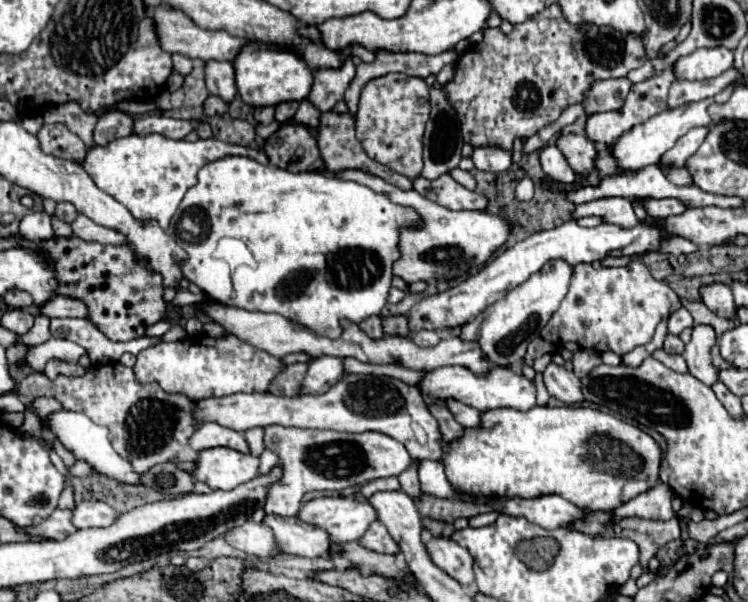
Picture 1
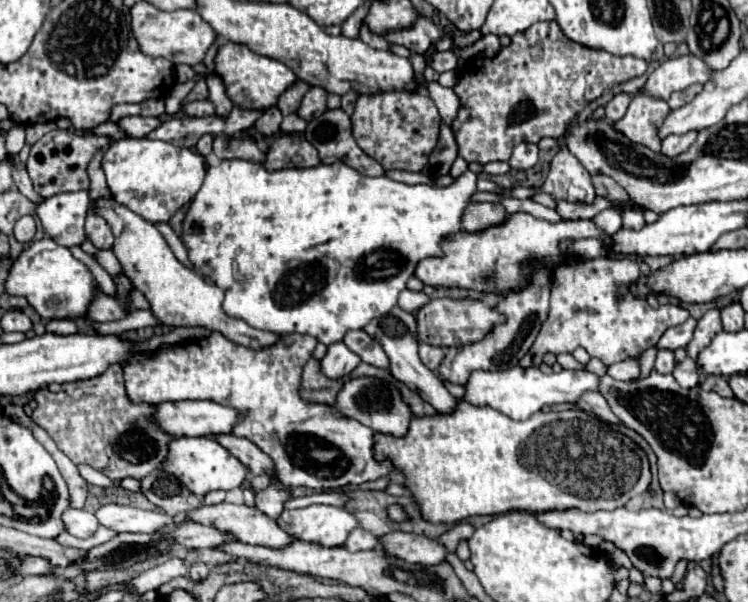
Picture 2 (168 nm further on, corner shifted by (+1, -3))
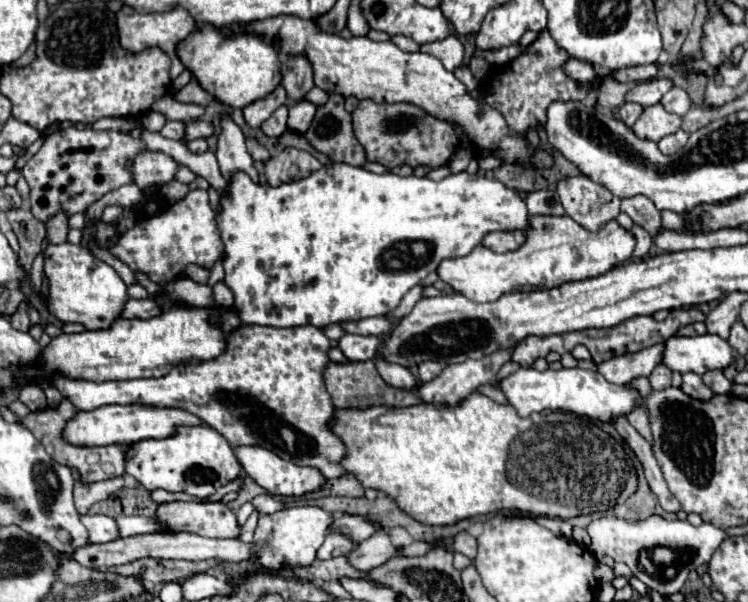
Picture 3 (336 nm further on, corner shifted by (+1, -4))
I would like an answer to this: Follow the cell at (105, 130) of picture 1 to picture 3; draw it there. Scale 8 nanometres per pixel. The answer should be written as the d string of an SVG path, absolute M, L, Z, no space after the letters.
M166 122L164 128L160 130L160 134L164 138L172 138L172 140L182 140L182 132L184 132L184 124L182 122Z

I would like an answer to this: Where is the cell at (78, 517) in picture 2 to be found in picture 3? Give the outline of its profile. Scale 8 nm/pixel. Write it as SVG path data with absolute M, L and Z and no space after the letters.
M84 514L82 524L88 530L88 540L92 544L102 544L102 542L110 542L118 538L118 530L116 530L116 520L104 514Z

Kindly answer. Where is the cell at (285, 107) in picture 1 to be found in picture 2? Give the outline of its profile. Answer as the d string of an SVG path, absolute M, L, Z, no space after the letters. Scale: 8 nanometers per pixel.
M298 79L290 89L286 89L286 91L280 95L278 103L276 103L276 107L282 111L282 115L296 113L298 107L300 107L300 101L302 101L302 97L306 95L308 89L310 89L310 85L308 85L308 83L302 83L302 79Z

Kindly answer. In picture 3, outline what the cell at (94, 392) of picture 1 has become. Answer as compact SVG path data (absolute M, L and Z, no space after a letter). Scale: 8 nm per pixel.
M64 398L56 408L46 408L46 410L38 410L38 412L30 412L26 418L22 418L20 422L34 432L34 436L38 436L38 440L42 442L42 446L46 448L46 452L64 466L76 468L82 476L84 482L98 482L98 480L106 480L106 478L114 478L114 476L124 476L124 468L126 468L126 458L128 458L128 450L130 444L110 444L110 446L74 446L68 444L64 440L64 426L68 420L72 420L78 414L76 406Z

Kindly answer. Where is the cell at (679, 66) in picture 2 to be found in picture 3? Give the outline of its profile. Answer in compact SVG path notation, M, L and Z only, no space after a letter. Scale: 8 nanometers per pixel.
M652 78L646 82L638 82L628 94L628 102L638 102L640 106L652 106L662 100L662 96L672 88L670 78Z

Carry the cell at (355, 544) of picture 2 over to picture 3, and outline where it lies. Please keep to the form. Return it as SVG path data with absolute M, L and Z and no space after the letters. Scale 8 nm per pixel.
M330 534L326 536L322 548L318 550L318 558L336 558L336 556L348 556L356 548L356 542L344 534Z

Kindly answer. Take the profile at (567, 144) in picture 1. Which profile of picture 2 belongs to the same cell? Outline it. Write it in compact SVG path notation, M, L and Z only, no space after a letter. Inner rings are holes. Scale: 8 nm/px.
M592 175L592 181L594 181L594 187L596 187L596 195L604 197L604 199L610 199L610 203L614 203L614 209L618 213L624 213L628 209L644 213L644 209L640 205L636 205L630 199L630 195L614 179L610 179L606 175ZM626 203L634 203L634 207L626 207Z

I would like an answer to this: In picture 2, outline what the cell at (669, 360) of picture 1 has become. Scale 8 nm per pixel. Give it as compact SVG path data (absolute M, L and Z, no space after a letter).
M686 359L682 363L678 363L674 367L674 379L680 383L680 387L696 387L698 381L700 381L700 375L698 375L698 367L696 367L696 361L694 359Z

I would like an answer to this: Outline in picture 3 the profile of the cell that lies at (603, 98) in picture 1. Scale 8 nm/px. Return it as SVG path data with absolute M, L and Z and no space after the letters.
M624 102L620 108L618 108L618 118L630 128L634 124L634 120L640 116L642 112L642 106L640 104L634 104L634 102Z

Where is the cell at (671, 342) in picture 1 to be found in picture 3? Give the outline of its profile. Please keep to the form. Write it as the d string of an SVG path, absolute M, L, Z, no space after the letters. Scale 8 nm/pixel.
M658 364L650 374L650 384L654 390L662 390L662 388L670 386L670 378L672 378L672 370L664 364Z

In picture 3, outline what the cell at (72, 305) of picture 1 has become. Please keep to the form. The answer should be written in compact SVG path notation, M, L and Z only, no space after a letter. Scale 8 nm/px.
M146 298L146 300L128 300L122 308L122 318L154 318L160 314L160 306Z

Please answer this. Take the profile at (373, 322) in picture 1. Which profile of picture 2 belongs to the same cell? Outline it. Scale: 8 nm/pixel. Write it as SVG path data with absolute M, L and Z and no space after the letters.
M362 329L358 331L348 331L344 335L344 343L362 357L364 363L370 363L374 367L380 367L380 369L388 369L390 367L390 361L386 359L386 353L382 351L380 343L374 341L370 335L366 335Z

